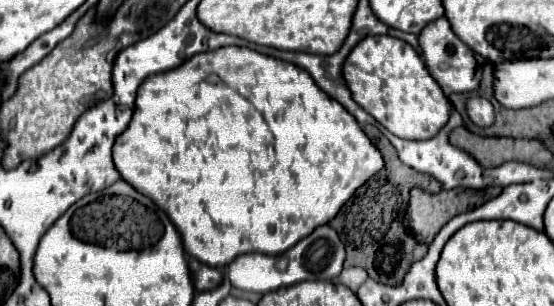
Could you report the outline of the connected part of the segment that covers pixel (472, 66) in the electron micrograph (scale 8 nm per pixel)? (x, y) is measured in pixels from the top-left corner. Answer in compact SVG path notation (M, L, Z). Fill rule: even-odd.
M440 17L440 19L428 23L422 29L418 41L420 41L420 47L422 47L424 63L430 69L430 75L438 81L438 85L442 87L442 91L446 95L450 95L450 93L466 93L466 91L476 91L478 89L480 77L478 77L476 55L468 45L464 45L456 37L456 33L452 31L452 27L450 27L446 17Z

